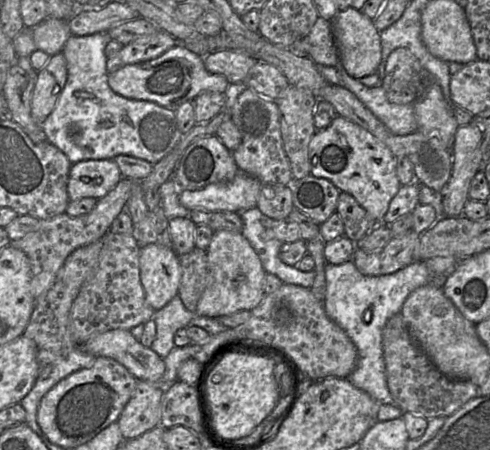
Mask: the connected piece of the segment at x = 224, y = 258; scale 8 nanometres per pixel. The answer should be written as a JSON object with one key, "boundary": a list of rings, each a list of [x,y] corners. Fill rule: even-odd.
{"boundary":[[[221,230],[214,232],[207,249],[207,286],[198,302],[195,313],[200,316],[218,318],[238,311],[251,311],[265,298],[266,271],[242,233]]]}

